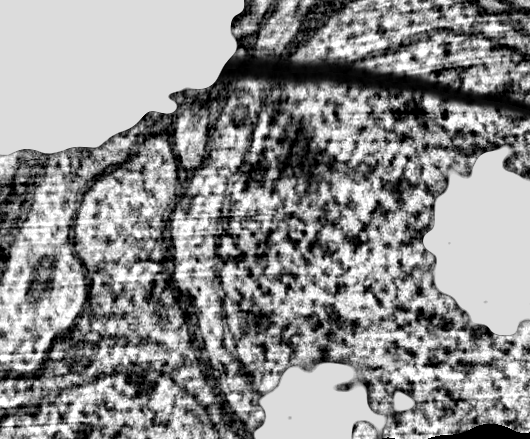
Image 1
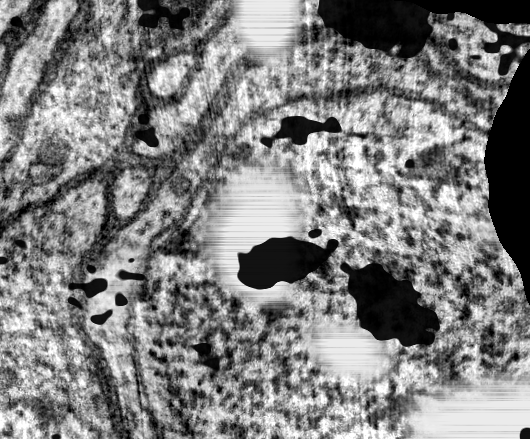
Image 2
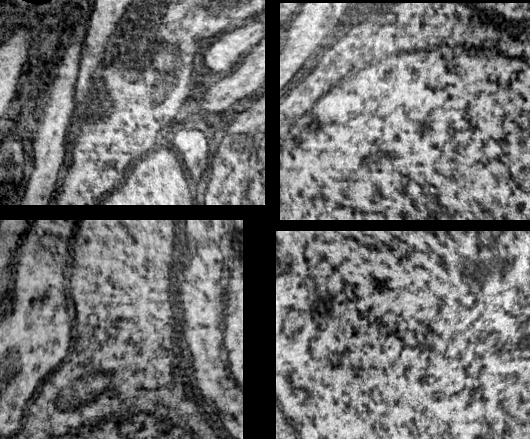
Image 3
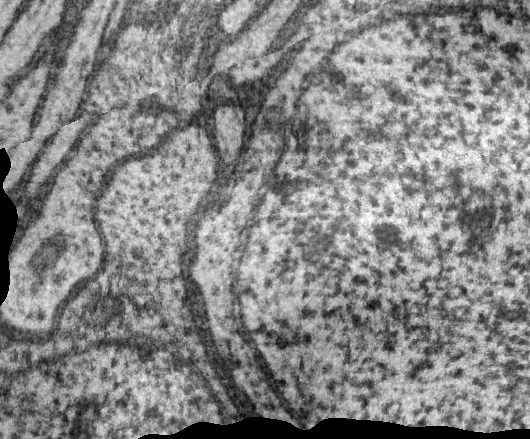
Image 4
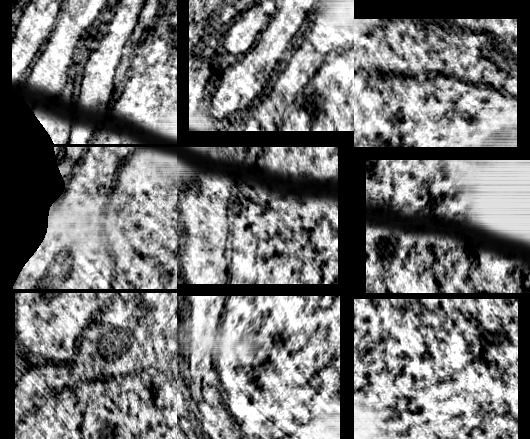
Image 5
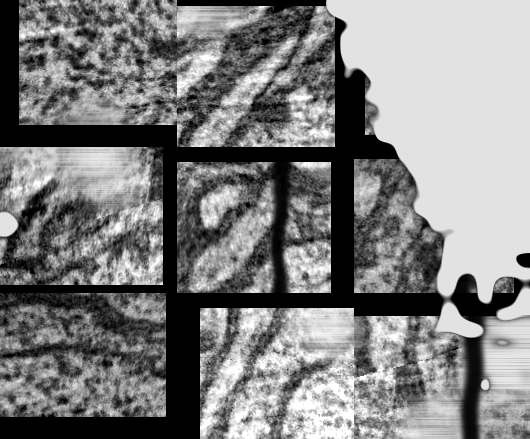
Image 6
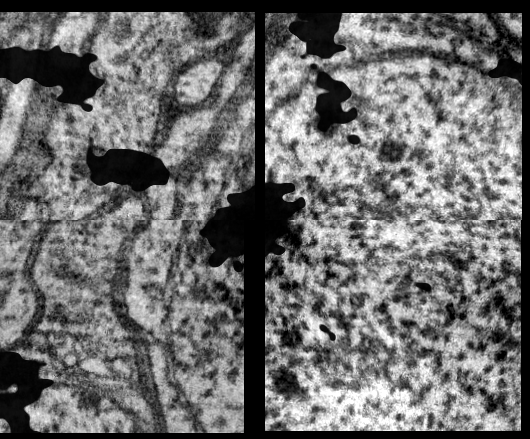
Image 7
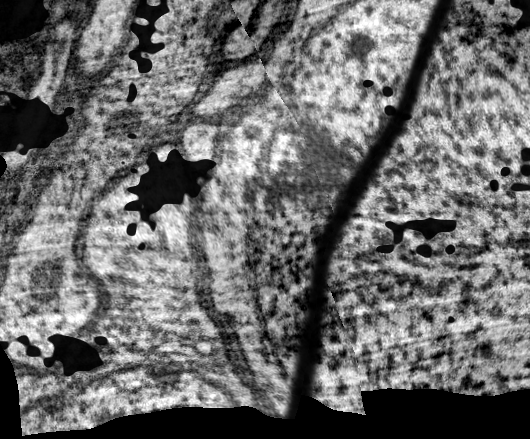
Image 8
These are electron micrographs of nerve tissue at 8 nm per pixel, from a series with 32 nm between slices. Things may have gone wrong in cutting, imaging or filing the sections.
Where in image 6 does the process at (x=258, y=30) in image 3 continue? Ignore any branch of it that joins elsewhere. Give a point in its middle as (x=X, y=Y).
(x=211, y=211)

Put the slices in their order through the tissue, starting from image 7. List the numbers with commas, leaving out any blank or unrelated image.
7, 8, 1, 2, 5, 4, 6, 3

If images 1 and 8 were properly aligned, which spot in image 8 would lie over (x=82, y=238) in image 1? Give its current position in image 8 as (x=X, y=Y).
(x=91, y=252)

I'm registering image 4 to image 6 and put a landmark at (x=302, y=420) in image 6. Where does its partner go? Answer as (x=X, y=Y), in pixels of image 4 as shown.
(x=124, y=200)

